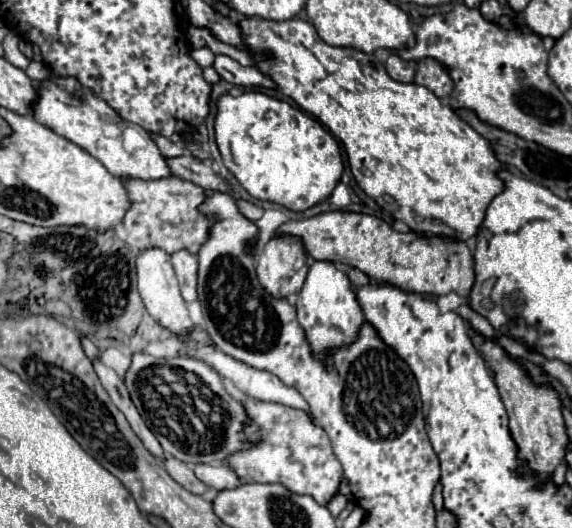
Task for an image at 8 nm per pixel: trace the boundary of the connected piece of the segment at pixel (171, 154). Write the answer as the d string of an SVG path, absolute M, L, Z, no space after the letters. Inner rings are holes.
M151 136L151 138L157 142L157 146L159 146L159 150L161 150L161 154L165 158L177 158L177 156L183 156L185 154L185 148L181 146L181 142L173 144L171 140L167 140L163 136Z

